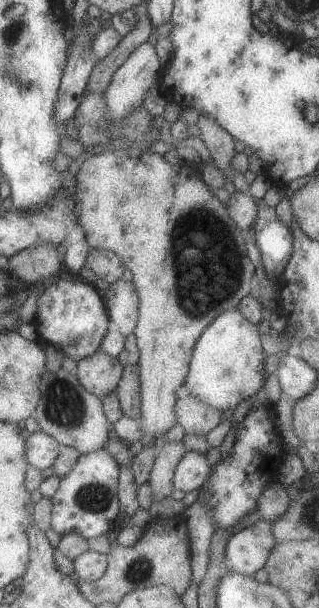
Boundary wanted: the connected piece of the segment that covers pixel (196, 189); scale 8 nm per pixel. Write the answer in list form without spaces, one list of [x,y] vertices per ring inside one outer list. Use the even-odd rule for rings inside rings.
[[[128,148],[89,157],[81,167],[77,176],[76,211],[86,238],[92,248],[113,251],[123,259],[140,294],[140,325],[136,335],[142,370],[144,439],[141,442],[144,448],[157,446],[160,439],[168,443],[167,433],[180,423],[177,391],[188,383],[199,341],[221,315],[239,309],[253,291],[257,267],[249,259],[246,232],[234,221],[228,205],[213,195],[212,187],[203,179],[202,166],[191,166],[184,160],[173,165],[158,152]]]

